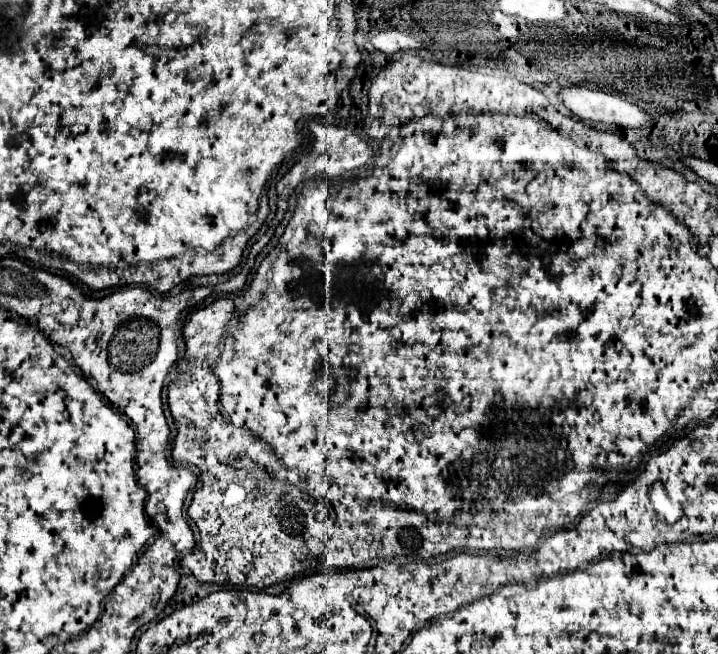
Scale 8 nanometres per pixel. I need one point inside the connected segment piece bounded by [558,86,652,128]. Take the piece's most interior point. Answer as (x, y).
(593, 105)

